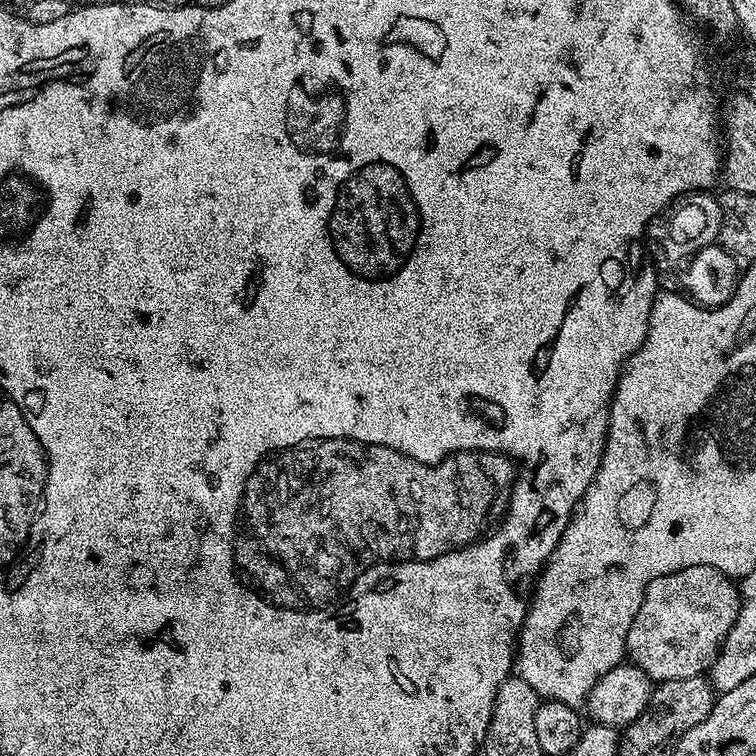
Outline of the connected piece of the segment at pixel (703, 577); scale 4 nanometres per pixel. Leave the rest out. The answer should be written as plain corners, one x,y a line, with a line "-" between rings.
686,566
674,574
654,578
646,586
638,614
630,626
626,656
637,664
653,682
694,678
707,673
716,661
726,634
734,626
740,609
740,590
733,577
719,572
714,566

